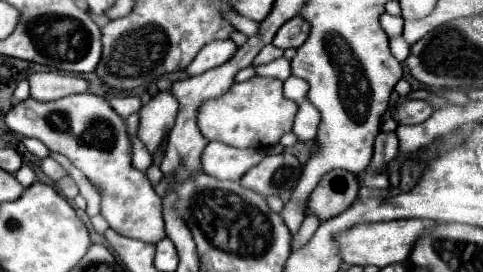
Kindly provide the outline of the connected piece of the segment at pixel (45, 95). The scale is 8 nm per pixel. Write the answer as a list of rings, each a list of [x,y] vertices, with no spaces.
[[[48,71],[48,73],[32,73],[28,77],[30,97],[36,101],[56,101],[60,97],[72,93],[84,93],[88,83],[80,77],[64,71]]]

